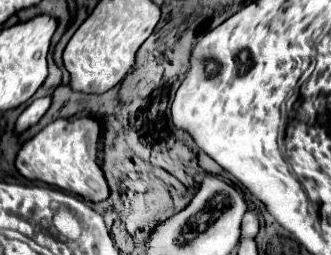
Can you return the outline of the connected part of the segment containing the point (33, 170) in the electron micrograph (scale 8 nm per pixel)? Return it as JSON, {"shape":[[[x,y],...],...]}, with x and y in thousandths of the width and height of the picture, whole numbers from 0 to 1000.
{"shape":[[[284,459],[169,467],[115,529],[66,569],[48,616],[48,663],[91,710],[127,710],[187,749],[254,773],[260,788],[314,788],[326,773],[326,718],[296,647],[302,482]]]}

